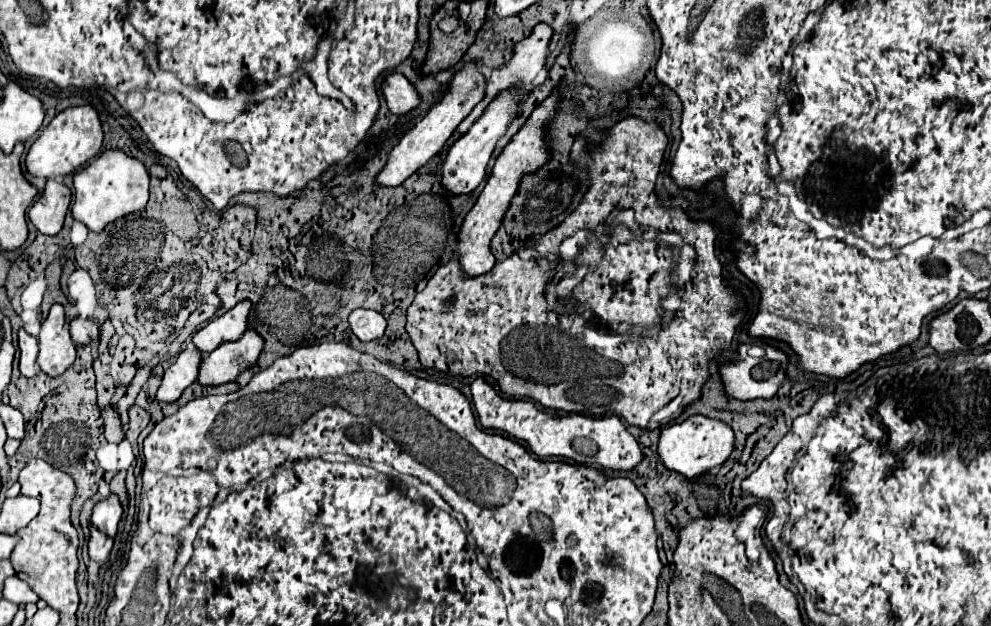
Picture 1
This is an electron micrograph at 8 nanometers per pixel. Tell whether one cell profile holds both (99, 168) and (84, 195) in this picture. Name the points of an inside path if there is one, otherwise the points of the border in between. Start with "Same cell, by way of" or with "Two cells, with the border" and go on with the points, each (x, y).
Same cell, by way of (87, 182)

